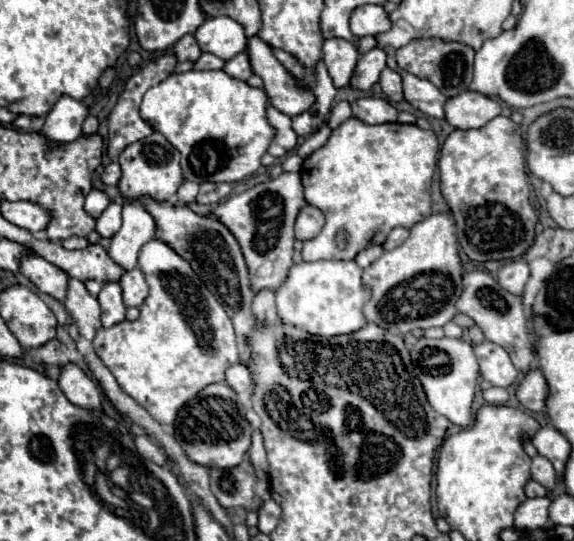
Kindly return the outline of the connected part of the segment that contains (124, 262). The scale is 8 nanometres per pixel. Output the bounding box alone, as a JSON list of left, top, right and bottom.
[108,202,154,270]

